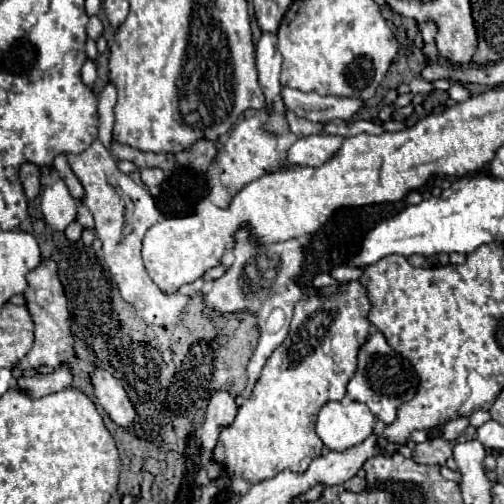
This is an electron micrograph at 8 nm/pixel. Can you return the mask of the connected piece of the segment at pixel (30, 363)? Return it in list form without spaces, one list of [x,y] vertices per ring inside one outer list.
[[[41,260],[41,264],[27,276],[29,288],[23,294],[27,300],[27,310],[31,312],[33,324],[35,324],[35,346],[31,352],[19,362],[21,370],[31,370],[37,366],[59,366],[67,362],[73,352],[73,336],[69,330],[69,310],[67,310],[67,298],[63,292],[63,286],[57,278],[57,268],[53,260]]]

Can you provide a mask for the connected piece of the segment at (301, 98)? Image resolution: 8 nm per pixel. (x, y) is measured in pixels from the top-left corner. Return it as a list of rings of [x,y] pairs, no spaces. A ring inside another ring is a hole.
[[[283,86],[283,102],[297,116],[313,122],[333,122],[333,120],[351,120],[361,108],[361,100],[353,98],[335,98],[319,96],[315,92],[301,92],[289,86]]]

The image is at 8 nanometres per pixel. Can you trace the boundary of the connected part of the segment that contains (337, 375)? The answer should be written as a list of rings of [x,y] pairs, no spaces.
[[[359,282],[321,288],[319,294],[295,304],[289,336],[267,360],[253,388],[253,394],[243,406],[237,408],[235,420],[227,424],[227,428],[223,428],[223,432],[219,434],[213,460],[223,466],[227,480],[243,478],[249,484],[257,484],[285,470],[303,472],[303,468],[307,468],[307,464],[311,464],[315,456],[321,456],[323,442],[319,440],[319,436],[315,436],[315,416],[319,414],[319,408],[323,404],[331,400],[339,402],[345,398],[347,382],[357,370],[357,350],[369,336],[369,308],[371,302],[367,298],[367,290]]]

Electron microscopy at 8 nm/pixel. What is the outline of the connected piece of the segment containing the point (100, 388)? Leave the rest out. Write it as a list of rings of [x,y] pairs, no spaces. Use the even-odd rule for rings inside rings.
[[[97,368],[93,376],[93,386],[97,404],[101,404],[109,418],[121,428],[131,430],[131,424],[135,422],[135,408],[121,382],[111,372]]]

